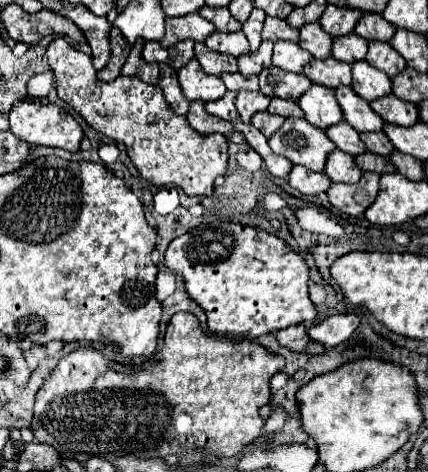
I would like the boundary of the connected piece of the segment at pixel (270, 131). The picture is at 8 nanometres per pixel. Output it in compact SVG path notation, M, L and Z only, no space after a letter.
M266 111L252 117L252 125L254 125L256 129L260 129L266 137L274 135L274 133L282 127L282 123L284 123L284 119L280 119L278 115L270 115L270 113L266 113Z

